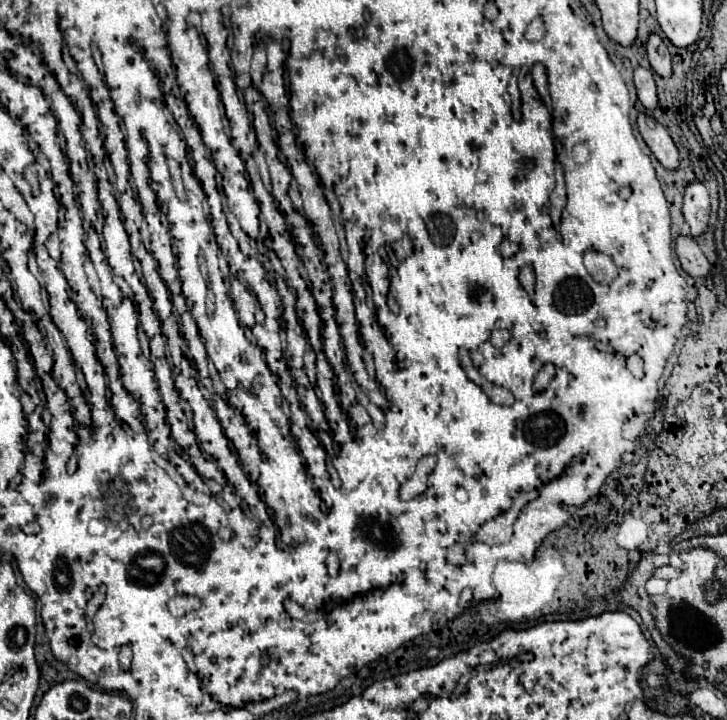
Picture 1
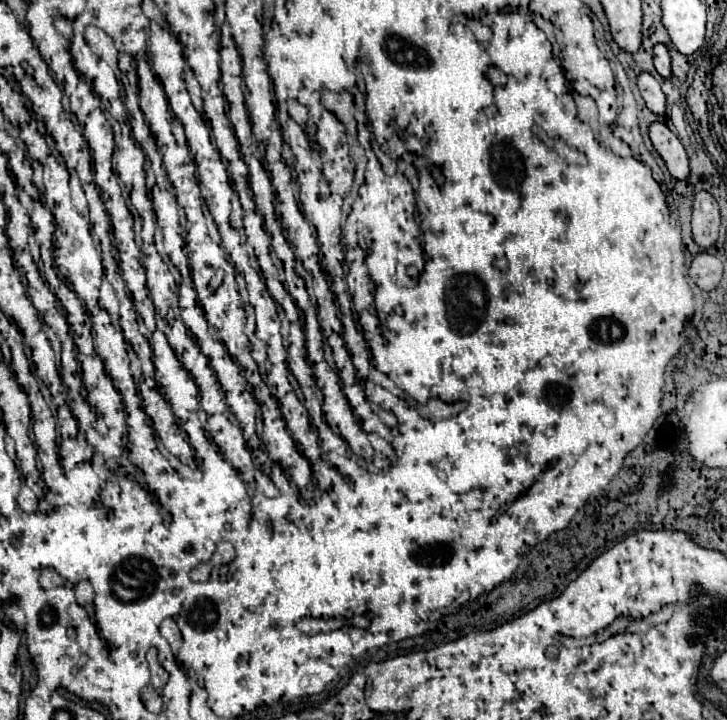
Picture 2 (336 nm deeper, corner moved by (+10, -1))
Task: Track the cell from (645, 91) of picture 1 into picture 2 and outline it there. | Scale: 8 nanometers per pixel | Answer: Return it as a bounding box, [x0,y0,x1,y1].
[638,74,666,116]

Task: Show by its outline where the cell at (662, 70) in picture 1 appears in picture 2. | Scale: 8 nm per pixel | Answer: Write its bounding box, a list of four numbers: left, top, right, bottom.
[654,44,672,78]

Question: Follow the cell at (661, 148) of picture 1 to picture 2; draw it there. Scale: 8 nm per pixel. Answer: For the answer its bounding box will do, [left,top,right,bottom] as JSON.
[650,122,690,180]

